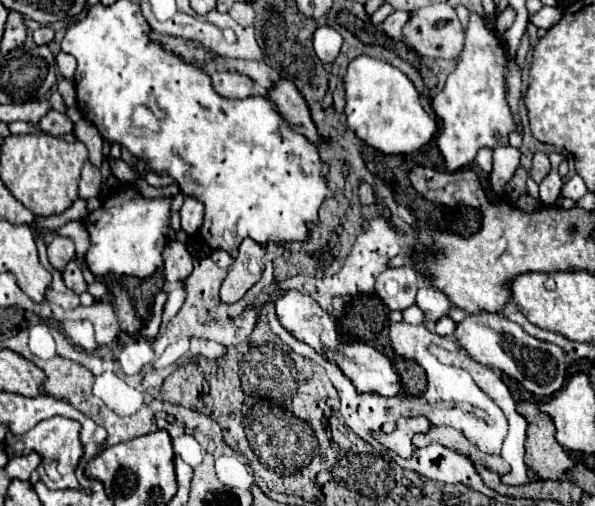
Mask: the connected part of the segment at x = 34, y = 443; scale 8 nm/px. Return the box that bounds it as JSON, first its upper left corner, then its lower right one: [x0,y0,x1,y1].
[19,417,83,489]

